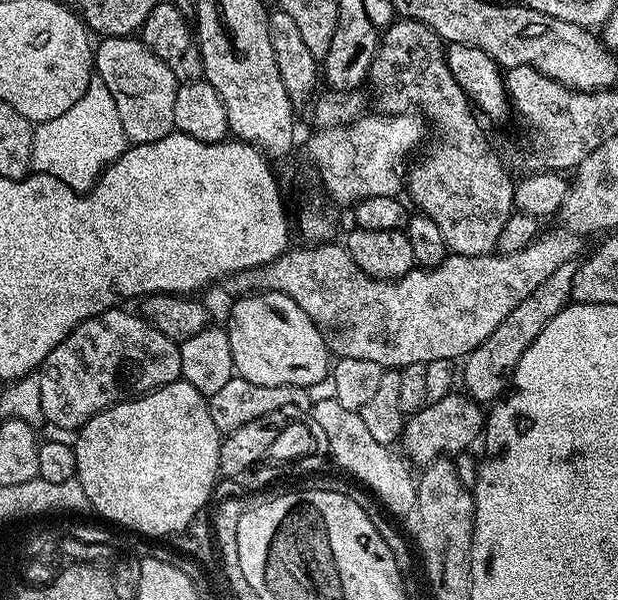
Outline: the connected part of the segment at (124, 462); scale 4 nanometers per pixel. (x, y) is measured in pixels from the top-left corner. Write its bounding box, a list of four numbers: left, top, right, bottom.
[74,379,223,537]

